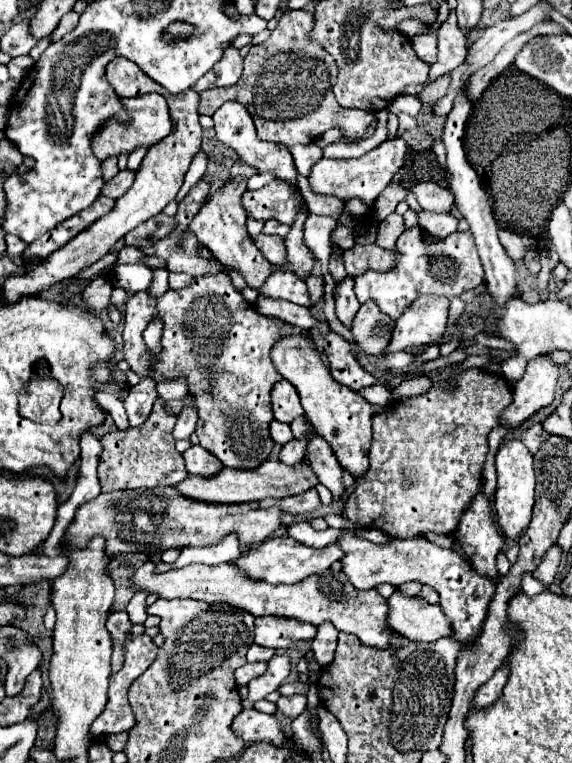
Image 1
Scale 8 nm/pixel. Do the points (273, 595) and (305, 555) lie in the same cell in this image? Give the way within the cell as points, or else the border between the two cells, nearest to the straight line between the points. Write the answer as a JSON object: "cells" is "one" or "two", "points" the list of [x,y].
{"cells":"two","points":[[242,572],[242,575],[256,581],[264,581],[264,583],[274,585],[289,585],[298,584],[309,576],[320,574],[330,569]]}

